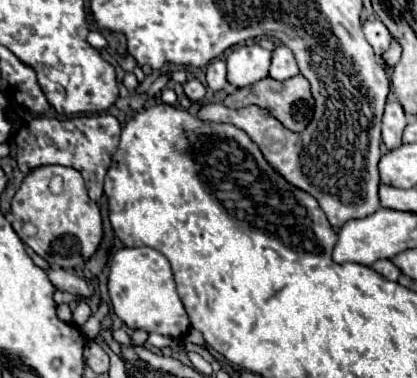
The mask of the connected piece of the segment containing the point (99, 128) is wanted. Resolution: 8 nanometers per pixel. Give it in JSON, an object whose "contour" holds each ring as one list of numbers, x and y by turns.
{"contour":[[112,115,96,117,76,117,76,119,48,119,34,117,28,119,16,133,16,161,20,171,26,175,28,167,36,169,42,165,64,165,82,173,86,189,92,201,102,197,102,181,112,163,112,155,120,141,120,123]]}

